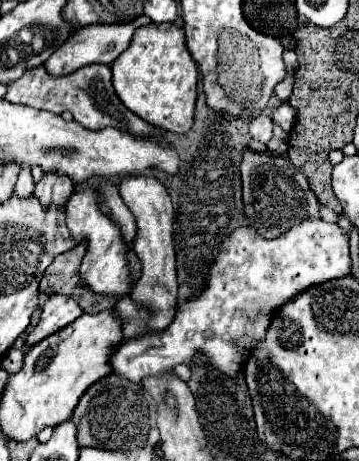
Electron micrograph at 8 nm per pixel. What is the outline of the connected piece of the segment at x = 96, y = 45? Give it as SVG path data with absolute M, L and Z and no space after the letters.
M141 16L137 18L135 22L129 22L129 24L121 24L121 26L87 26L83 30L79 30L75 36L71 36L63 46L59 46L55 50L55 54L51 54L51 58L43 64L45 70L51 74L51 76L67 76L87 64L111 64L131 42L131 36L133 32L139 28L139 26L145 26L145 24L151 24L151 20L147 16Z

